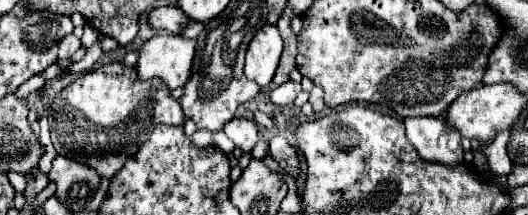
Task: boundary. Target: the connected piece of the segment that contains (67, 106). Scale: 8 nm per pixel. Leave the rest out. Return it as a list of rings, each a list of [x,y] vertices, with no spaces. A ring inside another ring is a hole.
[[[110,62],[82,74],[78,80],[66,86],[52,102],[48,122],[52,132],[52,144],[60,156],[92,166],[102,178],[112,178],[122,168],[122,164],[138,150],[138,146],[146,140],[146,136],[150,136],[156,124],[182,126],[184,116],[182,106],[178,104],[178,100],[170,96],[170,88],[166,88],[162,80],[140,82],[138,72],[134,72],[134,68],[124,66],[124,62]]]

